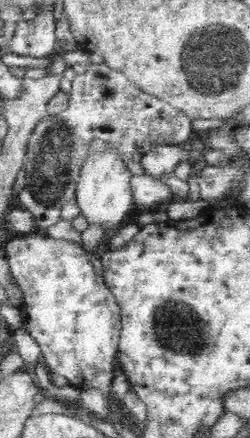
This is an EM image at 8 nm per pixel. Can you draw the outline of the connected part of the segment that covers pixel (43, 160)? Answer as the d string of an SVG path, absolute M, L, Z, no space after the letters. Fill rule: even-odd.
M104 62L99 65L88 65L83 75L76 75L69 94L68 107L58 115L48 116L46 123L39 123L27 141L24 159L25 186L18 192L18 197L20 205L23 205L33 217L35 232L42 235L62 219L62 207L70 199L76 198L79 173L89 151L88 143L92 139L100 138L105 143L113 143L113 147L120 146L123 153L129 156L134 152L144 155L156 146L187 143L190 135L194 135L191 128L192 119L183 111L142 90L122 71L115 71Z

